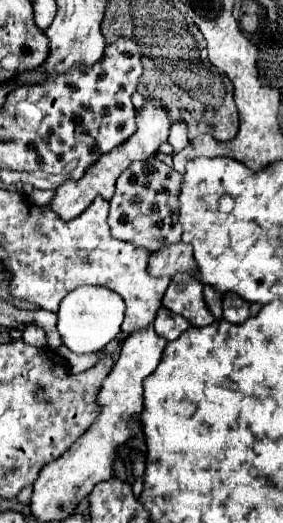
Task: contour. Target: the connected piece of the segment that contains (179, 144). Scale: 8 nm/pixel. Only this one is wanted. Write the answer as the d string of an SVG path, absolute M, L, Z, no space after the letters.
M175 122L175 124L171 126L169 144L173 146L173 154L181 152L181 150L183 150L183 148L189 144L189 140L187 140L187 128L183 126L183 122Z

